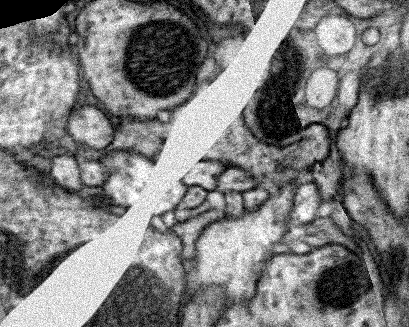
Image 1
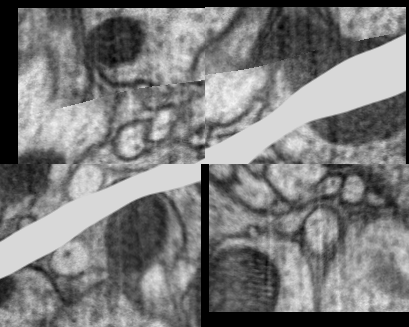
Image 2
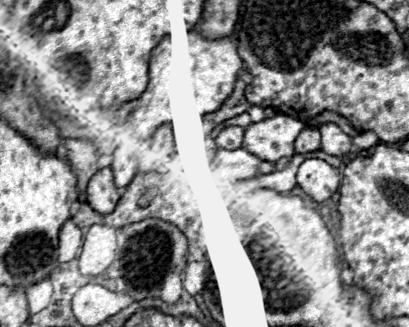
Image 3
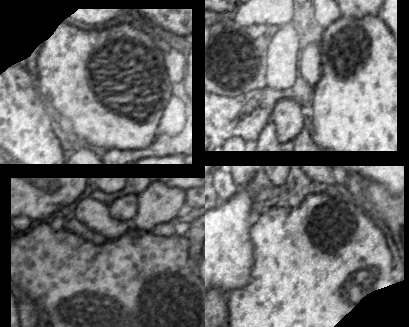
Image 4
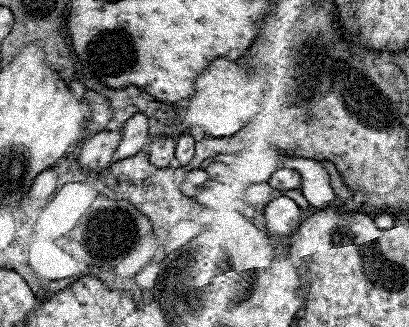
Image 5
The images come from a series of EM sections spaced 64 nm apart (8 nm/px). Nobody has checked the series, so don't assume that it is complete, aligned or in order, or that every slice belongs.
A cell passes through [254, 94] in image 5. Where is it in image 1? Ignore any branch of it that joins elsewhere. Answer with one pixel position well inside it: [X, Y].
[230, 253]

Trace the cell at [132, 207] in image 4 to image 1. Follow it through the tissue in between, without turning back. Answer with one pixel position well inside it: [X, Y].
[92, 173]

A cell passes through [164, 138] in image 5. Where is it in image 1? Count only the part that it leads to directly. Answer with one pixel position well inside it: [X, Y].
[251, 197]

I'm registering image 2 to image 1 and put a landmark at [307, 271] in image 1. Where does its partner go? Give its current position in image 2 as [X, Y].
[144, 64]

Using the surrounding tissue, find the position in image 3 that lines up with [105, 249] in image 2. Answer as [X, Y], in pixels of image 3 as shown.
[123, 287]

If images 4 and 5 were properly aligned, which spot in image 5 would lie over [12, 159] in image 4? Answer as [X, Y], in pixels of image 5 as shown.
[362, 257]

